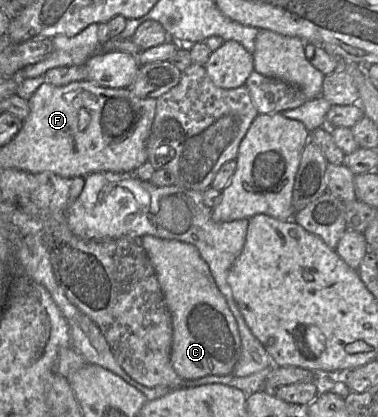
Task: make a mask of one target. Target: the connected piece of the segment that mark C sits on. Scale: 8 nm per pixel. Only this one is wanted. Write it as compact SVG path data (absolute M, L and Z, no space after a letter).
M152 235L142 236L141 241L171 315L170 361L175 372L184 380L231 374L241 354L238 325L197 247Z

